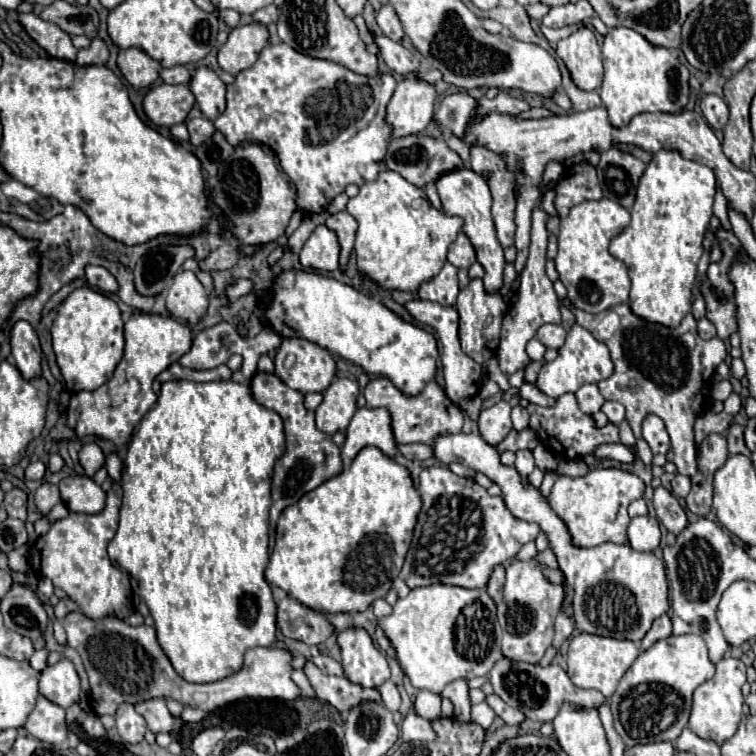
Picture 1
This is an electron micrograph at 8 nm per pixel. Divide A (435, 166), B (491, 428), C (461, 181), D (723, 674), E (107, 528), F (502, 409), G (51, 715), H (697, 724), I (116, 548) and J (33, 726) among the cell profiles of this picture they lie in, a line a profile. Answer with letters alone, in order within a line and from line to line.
A
B F
C
D H
E
G J
I

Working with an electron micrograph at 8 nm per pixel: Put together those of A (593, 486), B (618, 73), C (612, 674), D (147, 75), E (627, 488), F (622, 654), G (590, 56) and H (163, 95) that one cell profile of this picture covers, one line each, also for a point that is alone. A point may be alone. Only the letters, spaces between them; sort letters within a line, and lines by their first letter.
A E
B
C F
D
G
H

